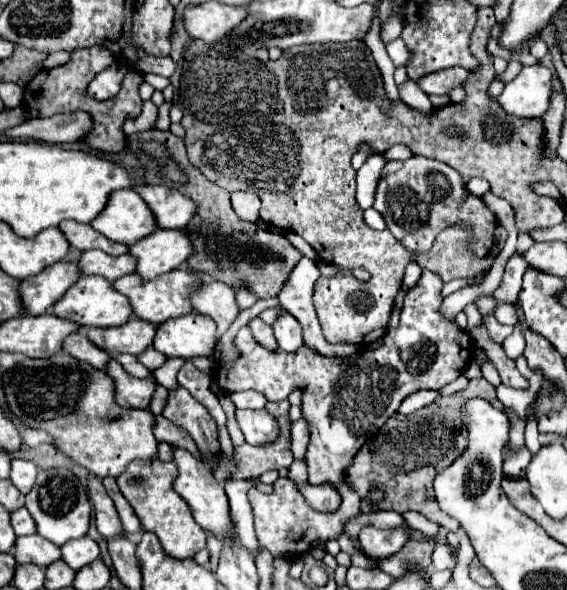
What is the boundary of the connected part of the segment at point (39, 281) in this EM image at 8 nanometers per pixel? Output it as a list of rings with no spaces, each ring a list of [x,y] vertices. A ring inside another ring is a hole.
[[[56,262],[40,274],[22,280],[22,298],[26,314],[38,316],[54,306],[66,290],[80,278],[80,266],[76,262]]]

